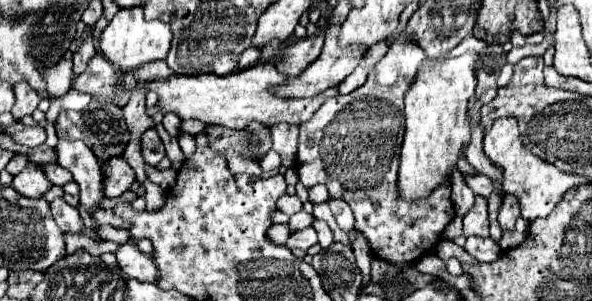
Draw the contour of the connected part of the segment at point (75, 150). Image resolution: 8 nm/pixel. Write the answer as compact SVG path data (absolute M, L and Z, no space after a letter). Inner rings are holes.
M59 140L57 144L59 164L73 174L73 180L81 188L81 206L97 208L103 198L103 174L99 162L91 148L85 142L69 142Z

